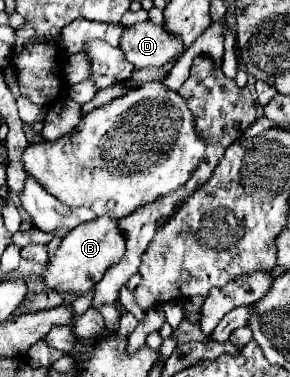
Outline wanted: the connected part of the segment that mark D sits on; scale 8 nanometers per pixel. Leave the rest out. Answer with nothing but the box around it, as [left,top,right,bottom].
[121,22,185,70]

